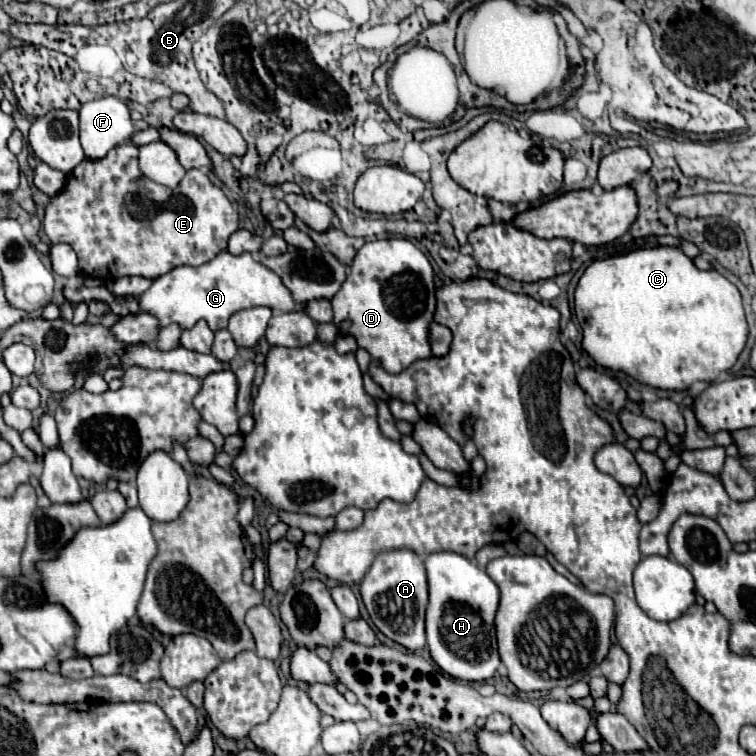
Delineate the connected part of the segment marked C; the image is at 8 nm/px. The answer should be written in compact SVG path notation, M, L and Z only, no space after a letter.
M654 246L654 248L642 248L642 250L632 250L628 254L620 254L620 256L610 256L604 260L596 260L592 262L586 272L582 274L576 292L574 292L574 310L576 310L576 318L578 324L582 326L582 348L590 354L590 358L594 358L596 364L610 368L610 370L622 370L628 376L632 376L634 380L654 386L654 388L662 388L662 390L688 390L694 382L698 380L714 380L720 372L730 370L736 360L738 354L742 352L744 344L746 344L746 334L748 334L748 326L746 326L746 318L744 318L744 308L742 308L742 300L740 300L740 292L738 288L728 282L722 274L718 274L716 270L704 272L698 270L694 266L694 262L682 252L682 248L676 246Z

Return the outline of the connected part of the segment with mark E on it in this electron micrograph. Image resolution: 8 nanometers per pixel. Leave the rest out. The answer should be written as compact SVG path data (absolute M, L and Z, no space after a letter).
M120 144L104 156L104 160L84 160L68 174L66 186L50 198L43 219L43 229L52 244L64 242L78 254L78 270L90 278L104 282L122 276L158 278L176 266L200 266L226 250L228 236L238 230L238 212L226 194L210 182L206 172L188 170L184 180L174 188L166 188L148 180L138 168L138 146Z

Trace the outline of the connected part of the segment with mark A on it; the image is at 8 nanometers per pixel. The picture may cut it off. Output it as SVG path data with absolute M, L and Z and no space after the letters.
M404 548L404 550L380 552L360 584L360 594L374 626L386 638L398 642L410 652L426 646L424 612L428 604L428 580L424 562L414 550Z

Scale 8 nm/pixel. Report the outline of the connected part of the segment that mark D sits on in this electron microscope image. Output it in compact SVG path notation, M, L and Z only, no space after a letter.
M388 238L366 242L360 252L356 252L352 264L348 266L348 276L342 288L332 298L334 308L334 324L342 334L350 334L356 338L358 346L368 350L372 358L380 360L380 366L398 374L408 368L412 362L420 358L432 356L428 348L428 324L432 322L432 314L436 308L434 298L434 272L428 258L406 238Z

